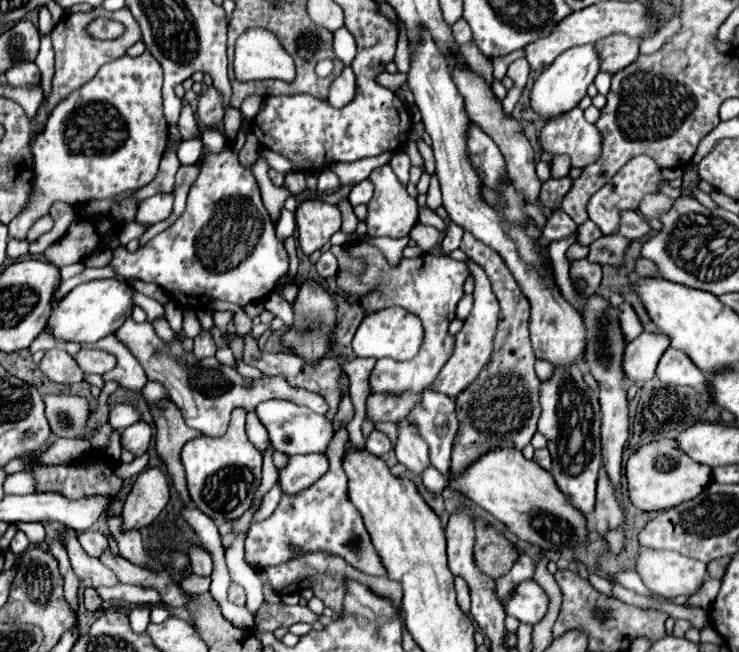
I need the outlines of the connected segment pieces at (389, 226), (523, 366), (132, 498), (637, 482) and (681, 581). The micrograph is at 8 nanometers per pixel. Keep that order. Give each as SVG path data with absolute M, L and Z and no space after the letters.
M382 166L372 170L370 180L374 182L374 196L368 202L368 214L366 217L367 234L372 237L390 236L400 238L409 235L414 224L418 222L418 204L416 200L406 192L406 186L396 178L390 166Z
M464 232L460 250L478 262L490 278L492 292L500 302L500 322L494 336L494 352L488 364L482 368L478 378L456 396L458 414L458 434L452 450L452 476L460 476L468 466L472 466L480 456L494 448L516 448L522 450L536 432L536 422L540 418L540 380L534 374L534 352L528 338L528 318L530 302L508 270L506 262L490 246Z
M158 468L142 472L122 508L122 530L142 530L150 526L170 498L168 478Z
M656 440L638 448L630 456L626 464L626 478L632 504L644 512L652 512L666 510L696 498L712 482L712 468L694 462L688 454L684 454L676 440Z
M648 548L640 550L636 572L652 592L666 598L692 596L700 592L708 578L706 564L700 560L678 552L656 552Z

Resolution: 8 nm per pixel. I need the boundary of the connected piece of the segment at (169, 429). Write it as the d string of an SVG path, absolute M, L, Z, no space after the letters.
M160 402L156 406L150 406L150 412L152 412L156 428L158 428L156 452L166 468L166 474L170 476L170 482L172 482L174 490L178 492L178 496L182 498L184 506L194 508L194 502L188 494L186 474L184 474L182 460L180 460L180 452L182 452L184 444L188 440L196 438L200 432L196 432L184 424L182 412L172 402Z

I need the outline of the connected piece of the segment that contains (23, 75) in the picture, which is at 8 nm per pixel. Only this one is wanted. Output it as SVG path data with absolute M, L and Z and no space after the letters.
M22 60L16 62L12 68L8 68L8 72L4 74L8 84L12 86L28 86L28 84L38 84L40 82L40 70L34 62Z

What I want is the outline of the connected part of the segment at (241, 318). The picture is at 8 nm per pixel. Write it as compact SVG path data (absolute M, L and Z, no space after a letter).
M238 310L238 312L234 314L234 330L236 330L236 334L240 334L240 336L246 336L246 334L252 330L252 318L250 318L244 310Z

